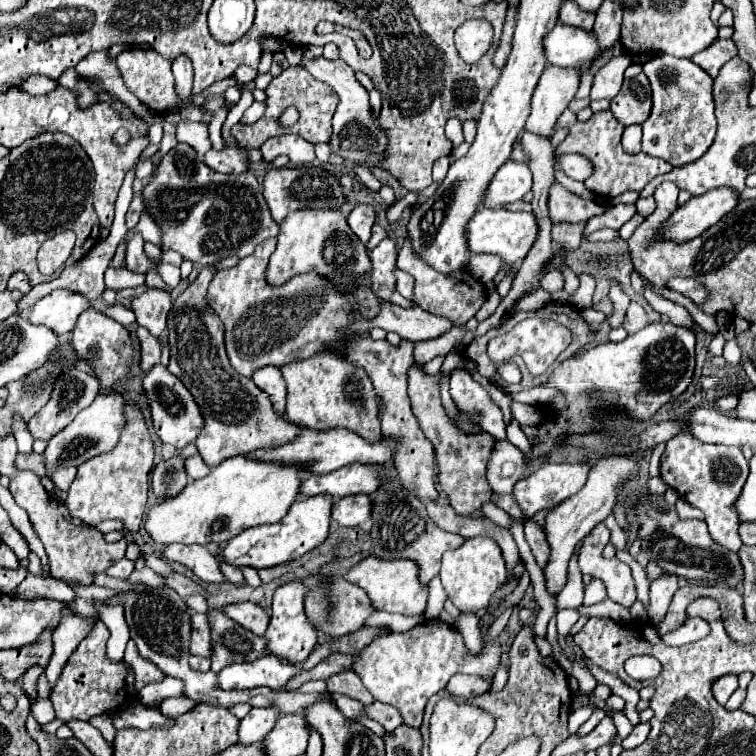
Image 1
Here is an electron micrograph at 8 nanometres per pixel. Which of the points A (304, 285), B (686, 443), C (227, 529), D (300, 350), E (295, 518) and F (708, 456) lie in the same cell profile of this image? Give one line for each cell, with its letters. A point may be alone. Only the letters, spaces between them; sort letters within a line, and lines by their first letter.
A D
B F
C
E

